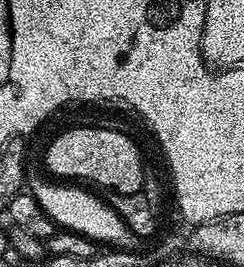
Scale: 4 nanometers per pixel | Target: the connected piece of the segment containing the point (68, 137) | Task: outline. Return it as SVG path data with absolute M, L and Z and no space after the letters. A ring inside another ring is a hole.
M72 127L54 136L44 151L44 163L47 174L57 180L79 181L96 189L105 187L108 193L134 194L144 187L144 163L135 141L112 127Z

